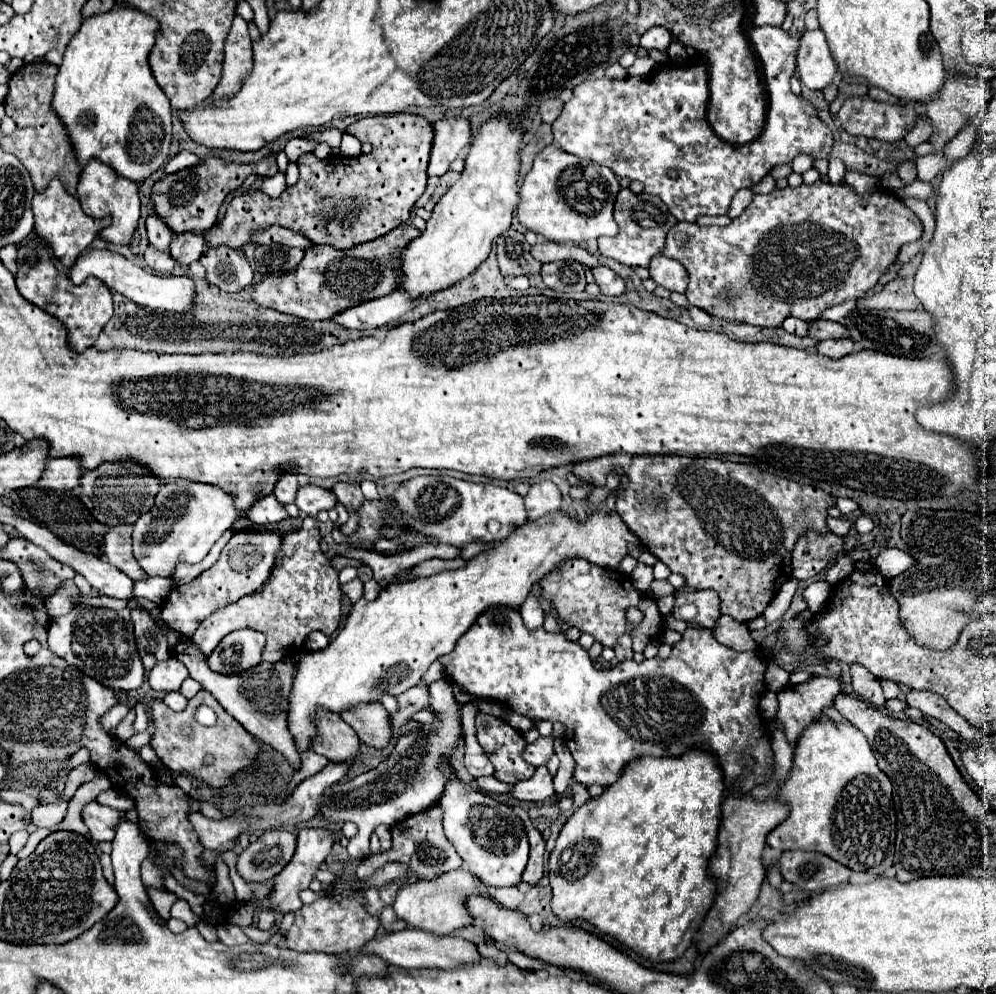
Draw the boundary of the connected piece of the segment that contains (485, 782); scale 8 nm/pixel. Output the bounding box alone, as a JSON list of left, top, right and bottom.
[477,777,512,794]

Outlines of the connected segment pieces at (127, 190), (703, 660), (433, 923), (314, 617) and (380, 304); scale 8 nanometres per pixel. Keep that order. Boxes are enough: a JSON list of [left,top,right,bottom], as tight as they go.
[[77,161,139,245],[439,607,774,793],[393,867,493,935],[191,517,341,663],[331,289,423,329]]

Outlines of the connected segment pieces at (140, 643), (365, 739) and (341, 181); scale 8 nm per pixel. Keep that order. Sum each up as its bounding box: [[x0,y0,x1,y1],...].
[[131,609,169,671],[341,703,393,749],[203,113,433,251]]

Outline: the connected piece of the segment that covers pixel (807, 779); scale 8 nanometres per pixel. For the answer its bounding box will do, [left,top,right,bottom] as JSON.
[767,719,895,875]

